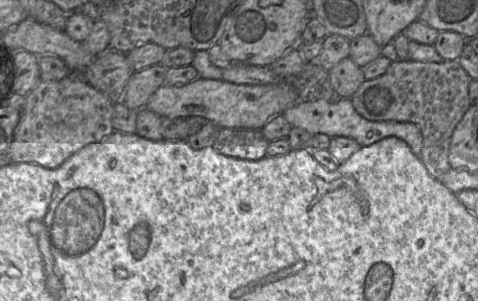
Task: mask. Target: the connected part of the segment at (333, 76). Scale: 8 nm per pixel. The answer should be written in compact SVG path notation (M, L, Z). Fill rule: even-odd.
M349 56L339 61L329 71L331 86L336 97L350 98L365 80L362 68Z

